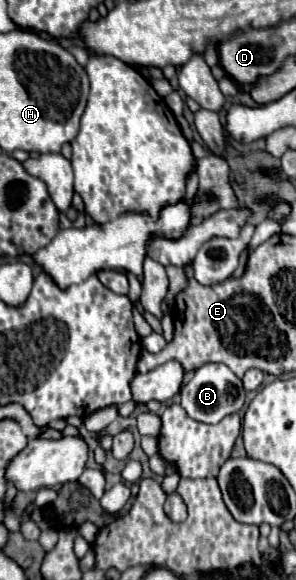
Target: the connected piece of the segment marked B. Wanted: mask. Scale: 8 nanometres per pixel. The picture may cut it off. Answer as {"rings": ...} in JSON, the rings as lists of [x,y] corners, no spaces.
{"rings":[[[206,363],[194,373],[194,377],[186,383],[180,395],[182,395],[182,407],[192,419],[200,423],[220,423],[226,415],[240,411],[240,407],[244,405],[246,391],[242,387],[242,381],[226,365]]]}

